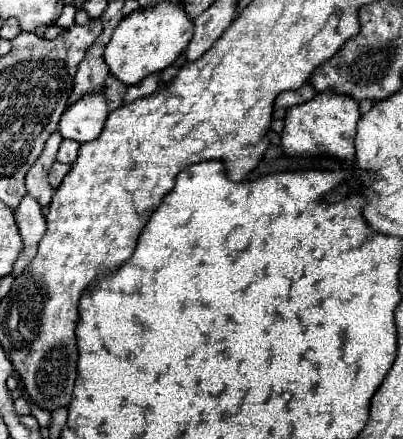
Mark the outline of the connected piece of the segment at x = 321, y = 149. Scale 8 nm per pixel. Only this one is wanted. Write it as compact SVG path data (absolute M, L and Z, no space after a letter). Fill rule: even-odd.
M317 94L313 100L287 110L285 128L281 134L281 148L285 156L333 156L351 164L355 158L353 136L361 118L359 104L353 98L339 98L339 94Z

